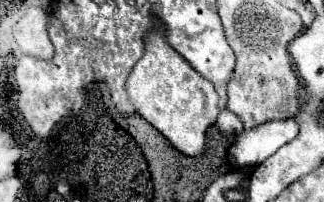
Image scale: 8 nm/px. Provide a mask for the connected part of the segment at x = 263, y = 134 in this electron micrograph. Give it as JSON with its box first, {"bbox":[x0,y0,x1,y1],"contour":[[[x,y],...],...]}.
{"bbox":[229,119,299,167],"contour":[[[293,119],[271,121],[249,131],[243,131],[229,149],[229,161],[237,167],[259,165],[269,159],[279,147],[295,139],[299,125]]]}

